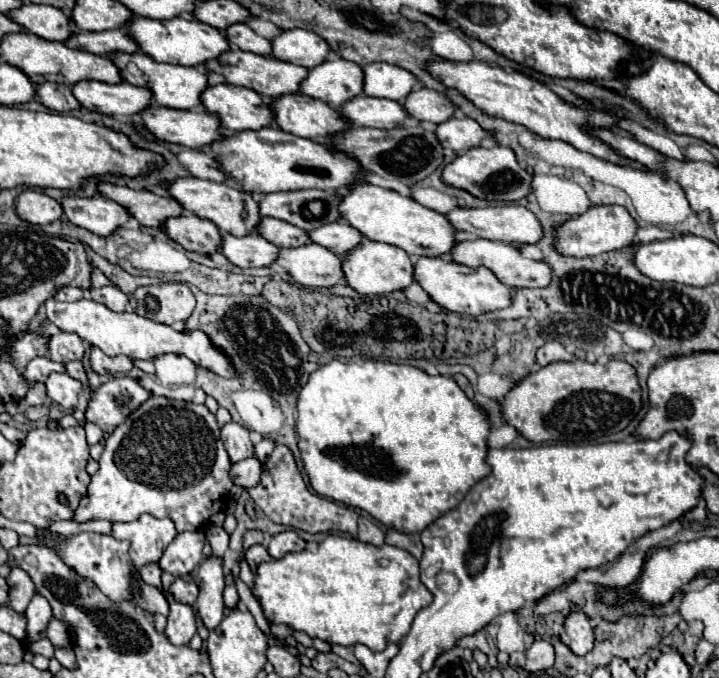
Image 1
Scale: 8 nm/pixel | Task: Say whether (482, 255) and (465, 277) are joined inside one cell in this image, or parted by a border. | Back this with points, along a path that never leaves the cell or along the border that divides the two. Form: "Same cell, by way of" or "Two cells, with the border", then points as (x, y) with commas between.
Two cells, with the border (448, 256), (456, 264), (469, 266), (470, 268), (480, 266), (488, 268), (502, 284), (509, 286), (509, 289), (512, 290)

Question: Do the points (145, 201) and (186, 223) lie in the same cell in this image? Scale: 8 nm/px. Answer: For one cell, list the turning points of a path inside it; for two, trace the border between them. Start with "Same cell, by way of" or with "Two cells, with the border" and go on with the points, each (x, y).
Two cells, with the border (161, 228), (162, 224), (164, 223), (164, 220), (167, 220), (168, 218), (174, 216), (180, 216), (180, 214), (182, 214), (183, 211)

